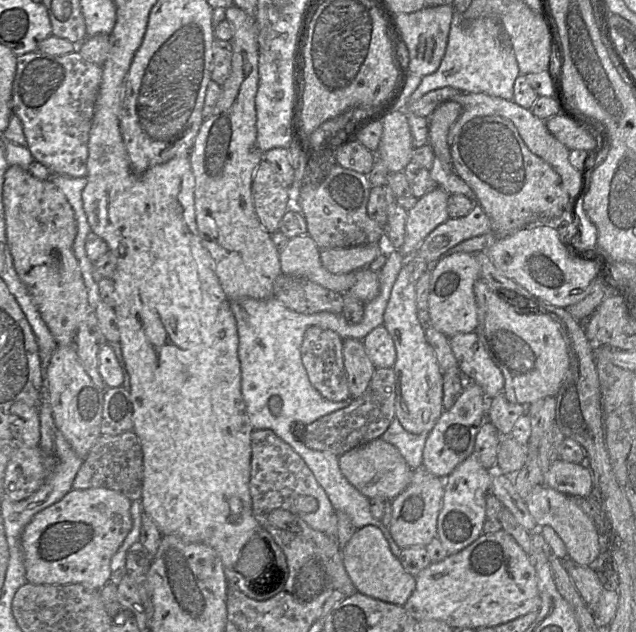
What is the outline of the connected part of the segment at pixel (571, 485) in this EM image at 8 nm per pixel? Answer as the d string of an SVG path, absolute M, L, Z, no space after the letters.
M556 460L543 475L543 484L573 498L588 498L593 492L593 476L586 464Z

